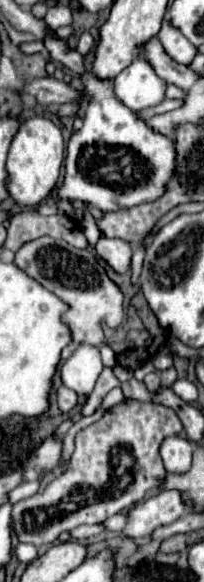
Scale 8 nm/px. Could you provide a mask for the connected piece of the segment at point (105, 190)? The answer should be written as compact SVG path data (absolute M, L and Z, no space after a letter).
M57 36L45 38L45 48L53 62L63 64L71 72L85 80L87 110L83 128L75 132L67 146L65 160L65 182L59 188L61 200L81 200L97 206L99 210L131 208L143 202L151 202L163 194L167 178L175 164L175 148L169 136L155 134L143 120L139 120L127 106L123 106L111 92L111 80L97 78L85 68L83 56L69 48L65 40Z

